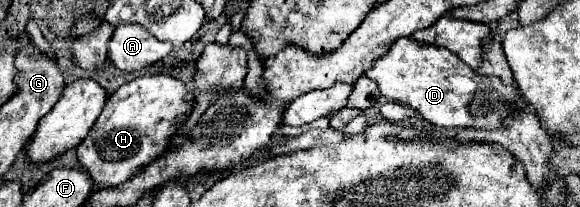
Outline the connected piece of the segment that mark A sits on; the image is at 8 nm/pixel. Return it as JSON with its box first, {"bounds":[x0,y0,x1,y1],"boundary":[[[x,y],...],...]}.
{"bounds":[108,24,172,72],"boundary":[[[140,24],[116,26],[108,46],[108,58],[114,62],[116,68],[124,72],[142,70],[162,60],[170,52],[172,52],[172,46],[168,42],[156,40]]]}

